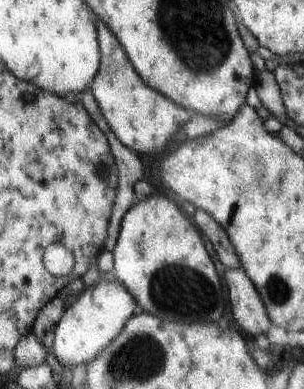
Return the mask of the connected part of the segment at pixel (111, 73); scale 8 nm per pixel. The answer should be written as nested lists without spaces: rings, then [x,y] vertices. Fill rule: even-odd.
[[[99,19],[100,44],[102,45],[102,68],[92,89],[99,100],[107,121],[121,141],[143,155],[161,153],[177,131],[183,131],[183,123],[189,121],[189,113],[166,95],[154,90],[143,79],[131,61],[122,41],[111,28]]]

